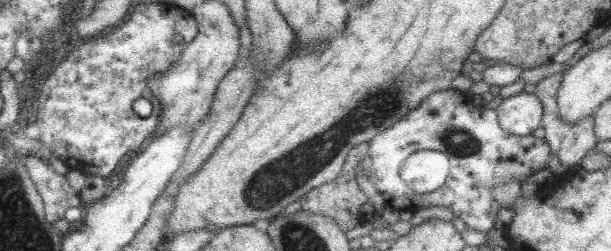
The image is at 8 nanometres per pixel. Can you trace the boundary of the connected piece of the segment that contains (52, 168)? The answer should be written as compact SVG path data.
M27 153L25 163L45 199L49 222L59 222L66 218L69 208L85 207L82 194L77 192L67 180L65 169L58 164L47 164L39 154Z

